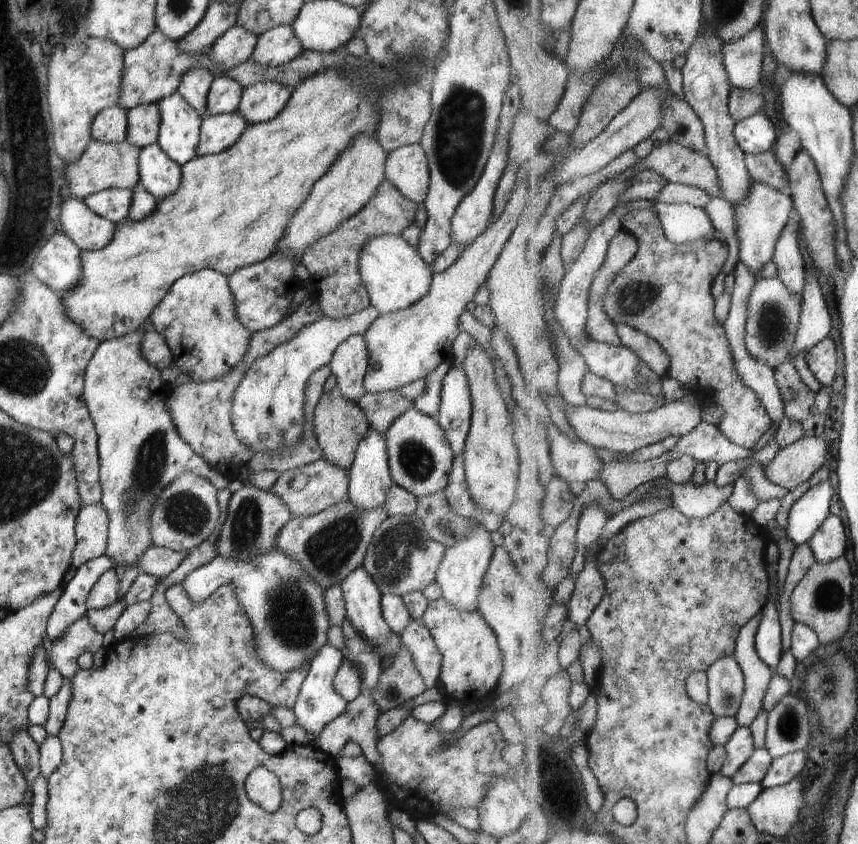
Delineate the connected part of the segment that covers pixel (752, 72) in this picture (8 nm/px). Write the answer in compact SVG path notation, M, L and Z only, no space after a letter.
M758 24L750 34L724 45L724 62L730 72L730 82L735 88L742 90L759 89L762 85L762 72L764 72L764 46L766 46L765 24Z

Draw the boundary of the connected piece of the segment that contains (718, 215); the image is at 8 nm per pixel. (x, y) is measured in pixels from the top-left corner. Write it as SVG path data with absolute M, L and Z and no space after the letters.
M722 196L714 197L714 200L706 206L714 226L717 230L723 232L726 236L728 245L730 246L730 258L726 260L726 266L722 268L722 272L730 274L738 262L741 260L741 249L739 248L738 236L736 236L735 220L736 211L730 201Z

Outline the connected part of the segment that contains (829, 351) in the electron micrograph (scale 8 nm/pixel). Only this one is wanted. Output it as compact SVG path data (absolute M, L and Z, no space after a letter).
M825 338L811 348L809 360L814 374L824 386L832 386L836 382L838 370L840 370L840 358L836 354L836 342L832 338Z

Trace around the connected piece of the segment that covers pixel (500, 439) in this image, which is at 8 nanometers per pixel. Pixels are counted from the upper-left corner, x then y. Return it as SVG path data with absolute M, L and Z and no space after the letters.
M476 346L466 354L462 369L467 376L472 399L471 426L462 452L468 492L482 512L507 515L514 503L516 488L521 484L522 471L510 414L496 384L493 362L482 347Z

